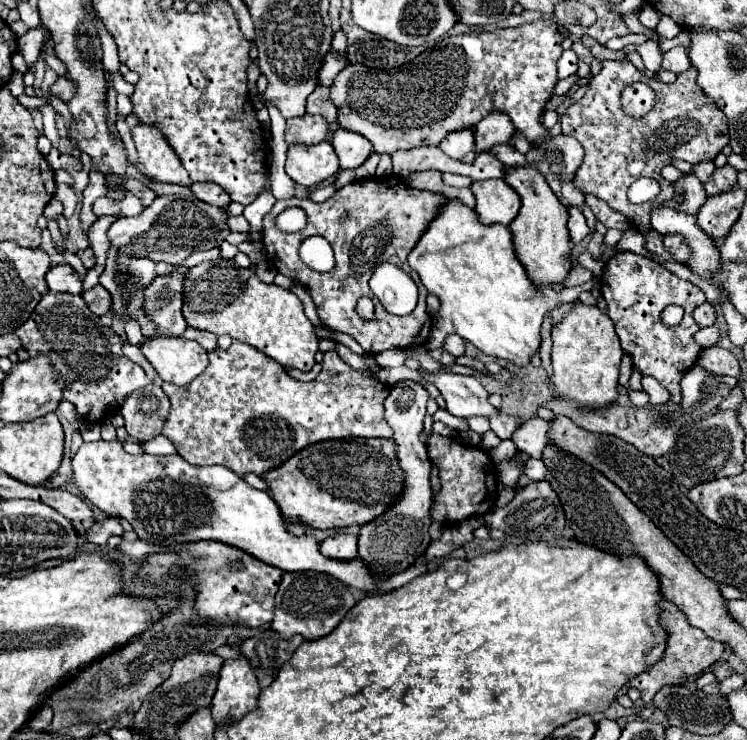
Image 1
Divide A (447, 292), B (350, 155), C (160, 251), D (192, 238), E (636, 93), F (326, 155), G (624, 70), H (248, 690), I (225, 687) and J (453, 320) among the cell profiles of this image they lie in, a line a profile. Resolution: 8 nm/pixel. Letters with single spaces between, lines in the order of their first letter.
A J
B
C D
E
F
G
H I

